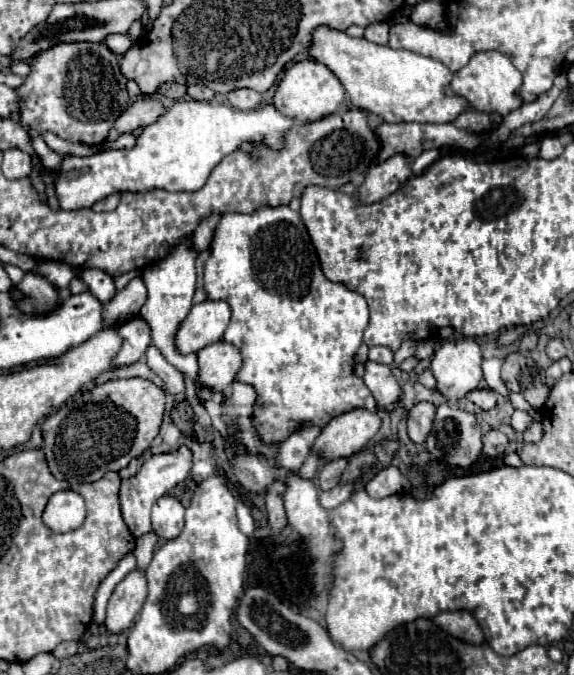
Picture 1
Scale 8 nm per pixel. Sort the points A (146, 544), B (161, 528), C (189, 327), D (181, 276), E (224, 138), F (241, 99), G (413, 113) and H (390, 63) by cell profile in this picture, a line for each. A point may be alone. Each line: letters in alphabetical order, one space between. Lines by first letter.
A
B
C
D
E
F
G H

